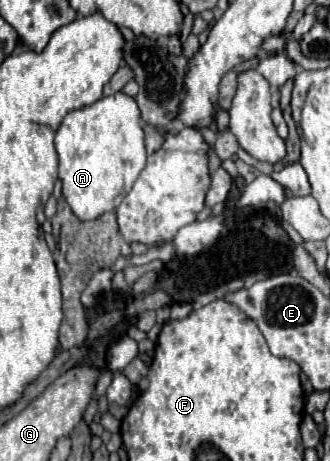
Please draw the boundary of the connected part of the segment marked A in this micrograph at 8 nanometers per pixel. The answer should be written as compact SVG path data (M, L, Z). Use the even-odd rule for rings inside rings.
M122 92L66 114L54 144L60 158L62 194L80 220L96 220L104 212L112 212L146 166L140 110L136 100Z

